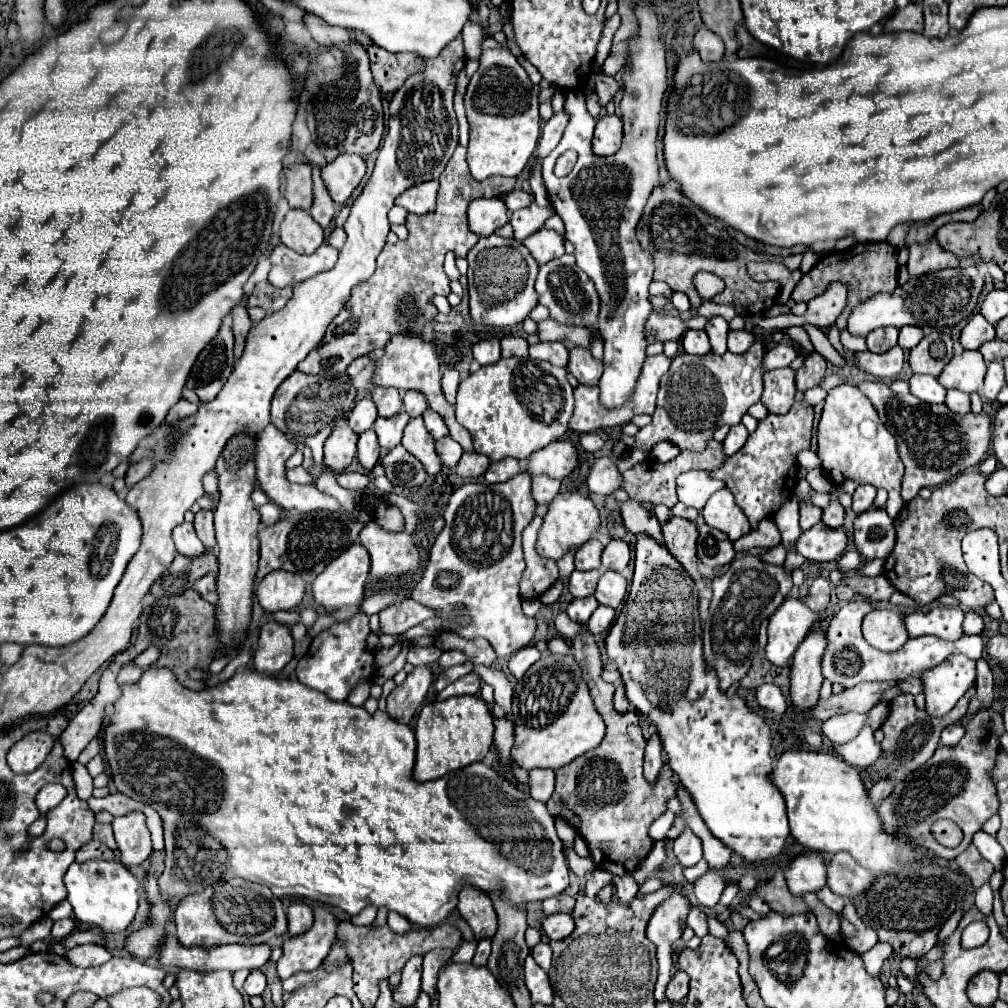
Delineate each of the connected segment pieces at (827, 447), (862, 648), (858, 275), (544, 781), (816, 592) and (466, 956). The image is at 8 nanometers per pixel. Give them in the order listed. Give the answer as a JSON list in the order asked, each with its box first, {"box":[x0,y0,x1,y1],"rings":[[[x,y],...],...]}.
[{"box":[817,384,905,528],"rings":[[[841,384],[829,390],[823,406],[823,414],[817,426],[817,456],[821,460],[821,468],[829,474],[831,486],[831,502],[823,508],[821,522],[829,528],[841,528],[843,524],[843,506],[839,502],[841,494],[853,494],[861,484],[873,484],[875,488],[885,488],[889,492],[887,512],[895,518],[905,506],[901,498],[901,482],[903,482],[903,462],[897,452],[897,442],[893,434],[881,424],[871,402],[859,392],[857,386]]]},{"box":[823,598,985,688],"rings":[[[855,598],[851,602],[847,602],[833,616],[833,620],[827,628],[827,642],[829,644],[827,644],[827,650],[823,654],[823,676],[827,680],[839,682],[845,688],[853,688],[859,682],[895,682],[895,680],[903,680],[907,676],[919,676],[919,672],[923,672],[925,668],[933,668],[933,666],[941,664],[953,652],[963,652],[965,656],[969,656],[973,660],[979,660],[983,654],[985,644],[983,644],[981,636],[963,636],[955,644],[941,640],[937,636],[921,636],[921,638],[907,640],[907,644],[893,654],[875,650],[861,636],[863,616],[871,610],[873,610],[873,606],[867,600]]]},{"box":[791,242,899,330],"rings":[[[887,242],[855,244],[849,250],[833,252],[833,254],[823,256],[813,266],[813,270],[809,270],[799,280],[799,284],[793,288],[791,298],[795,302],[809,302],[813,296],[821,294],[827,288],[827,284],[831,284],[831,282],[843,282],[848,289],[848,302],[834,323],[834,325],[839,326],[843,330],[847,328],[847,320],[855,306],[859,306],[861,302],[869,300],[871,296],[875,296],[879,292],[893,292],[893,288],[897,286],[897,270],[899,270],[899,266],[897,266],[897,250],[891,244],[887,244]]]},{"box":[529,770,555,804],"rings":[[[533,770],[529,772],[531,778],[531,796],[543,804],[549,802],[551,794],[553,794],[553,786],[555,786],[555,774],[553,770]]]},{"box":[805,576,831,612],"rings":[[[817,576],[809,588],[805,604],[815,612],[823,612],[829,606],[829,596],[831,596],[831,582],[823,576]]]},{"box":[453,940,477,962],"rings":[[[475,940],[463,942],[463,944],[459,946],[459,950],[453,954],[453,962],[471,962],[471,958],[473,958],[473,954],[475,954],[475,946],[477,946]]]}]

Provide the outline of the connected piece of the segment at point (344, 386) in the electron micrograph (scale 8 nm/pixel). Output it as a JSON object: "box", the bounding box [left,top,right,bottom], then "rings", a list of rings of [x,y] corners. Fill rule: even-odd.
{"box":[271,372,355,466],"rings":[[[293,372],[281,388],[277,388],[271,402],[271,424],[277,426],[289,440],[297,444],[305,444],[313,450],[313,458],[319,466],[323,466],[323,442],[331,434],[335,420],[345,418],[355,404],[355,388],[347,374],[339,374],[335,378],[311,376],[303,372]]]}

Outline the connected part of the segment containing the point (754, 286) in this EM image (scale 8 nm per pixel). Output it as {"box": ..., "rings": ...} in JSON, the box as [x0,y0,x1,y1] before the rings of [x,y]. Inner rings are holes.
{"box":[639,180,779,314],"rings":[[[675,180],[659,184],[653,188],[647,206],[643,210],[643,220],[639,222],[639,240],[645,250],[653,254],[655,260],[655,280],[663,280],[671,290],[685,292],[691,300],[691,306],[697,308],[701,304],[701,296],[693,286],[693,274],[699,270],[707,270],[723,278],[725,290],[711,300],[717,304],[731,304],[739,312],[761,314],[773,308],[779,284],[777,282],[753,282],[747,276],[747,262],[751,260],[773,260],[773,256],[757,254],[747,246],[739,244],[731,238],[725,228],[721,228],[721,220],[709,216],[701,208],[697,208],[683,192]]]}

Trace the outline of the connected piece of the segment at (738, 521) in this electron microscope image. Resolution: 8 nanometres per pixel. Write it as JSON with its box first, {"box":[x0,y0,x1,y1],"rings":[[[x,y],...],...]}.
{"box":[701,488,751,542],"rings":[[[729,488],[717,490],[707,500],[701,514],[709,526],[713,526],[717,530],[725,530],[729,540],[733,540],[733,542],[751,530],[751,524],[749,524],[745,512],[735,504]]]}

